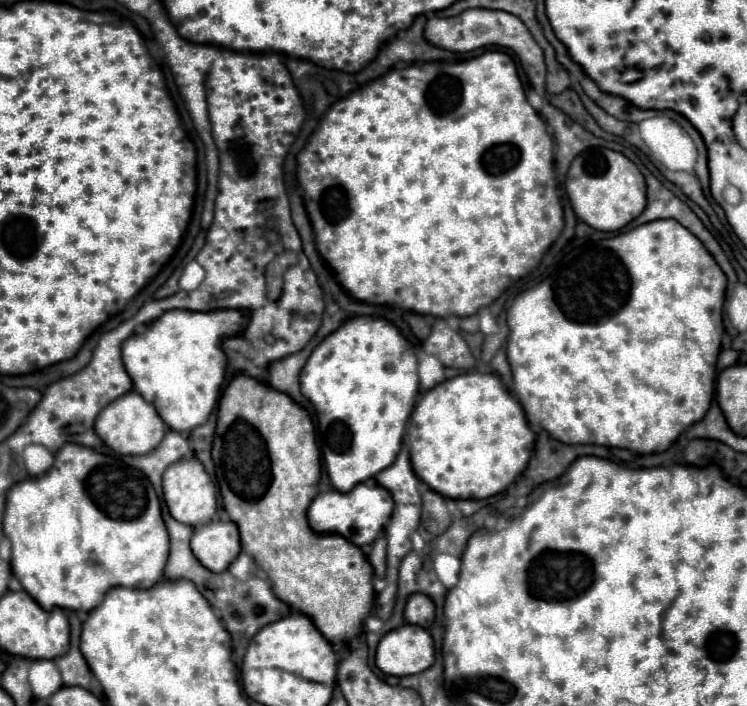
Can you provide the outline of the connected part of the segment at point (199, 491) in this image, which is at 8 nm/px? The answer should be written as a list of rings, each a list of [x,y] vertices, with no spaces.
[[[180,459],[176,463],[172,463],[166,473],[164,473],[164,501],[172,513],[172,517],[176,517],[176,521],[198,527],[206,521],[210,521],[210,517],[214,517],[216,513],[216,485],[212,483],[210,475],[206,473],[204,465],[198,459]]]

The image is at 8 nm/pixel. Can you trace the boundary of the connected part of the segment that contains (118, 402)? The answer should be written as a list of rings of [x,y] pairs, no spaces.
[[[128,391],[122,397],[108,403],[100,411],[100,415],[96,417],[94,429],[104,439],[104,443],[110,449],[114,449],[116,453],[120,453],[120,455],[144,455],[144,453],[150,453],[152,449],[158,447],[158,443],[162,441],[162,437],[166,433],[166,423],[162,421],[162,417],[158,415],[158,411],[152,403],[146,403],[140,393]]]

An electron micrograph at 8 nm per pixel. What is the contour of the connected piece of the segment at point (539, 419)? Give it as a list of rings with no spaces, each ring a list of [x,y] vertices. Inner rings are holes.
[[[676,219],[650,221],[636,229],[600,239],[596,243],[582,241],[574,247],[582,247],[582,263],[572,263],[570,273],[552,275],[538,283],[536,287],[520,293],[512,307],[508,309],[508,361],[514,375],[514,393],[522,403],[524,413],[532,425],[542,425],[554,439],[562,443],[594,443],[606,447],[630,449],[640,455],[662,453],[666,451],[678,435],[700,421],[708,411],[714,395],[714,381],[717,377],[716,359],[722,343],[722,307],[724,307],[724,291],[726,291],[726,275],[716,265],[712,255],[704,249],[704,245],[680,225]]]

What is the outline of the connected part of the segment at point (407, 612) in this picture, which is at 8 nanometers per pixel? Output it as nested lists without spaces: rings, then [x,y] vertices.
[[[422,593],[412,595],[406,603],[406,609],[404,609],[404,617],[408,623],[414,623],[414,625],[420,625],[426,629],[432,627],[434,613],[436,613],[436,607],[434,607],[432,599]]]

